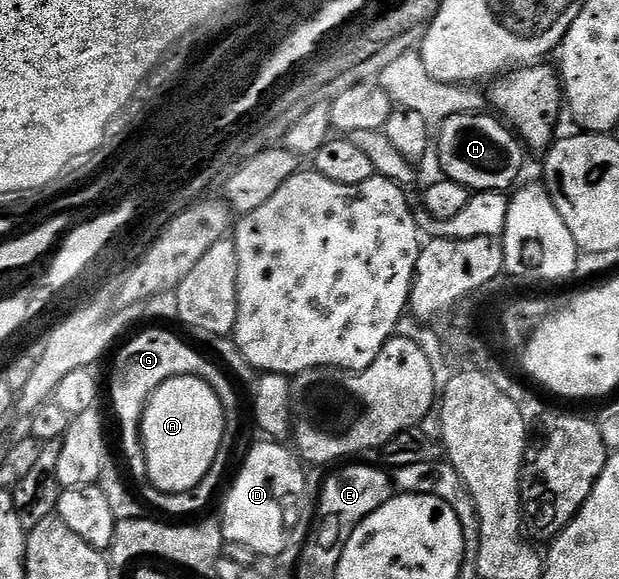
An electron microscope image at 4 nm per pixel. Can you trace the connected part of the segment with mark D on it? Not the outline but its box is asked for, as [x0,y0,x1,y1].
[218,442,315,557]

